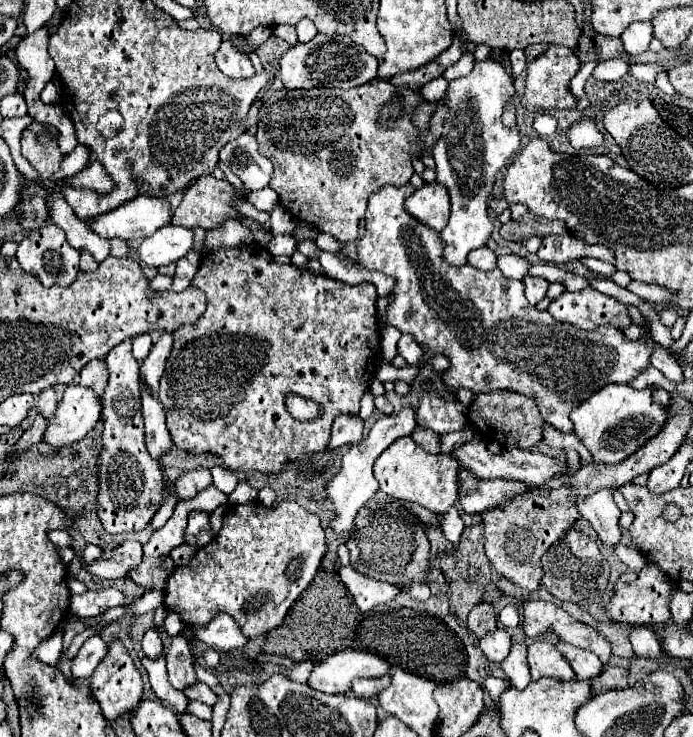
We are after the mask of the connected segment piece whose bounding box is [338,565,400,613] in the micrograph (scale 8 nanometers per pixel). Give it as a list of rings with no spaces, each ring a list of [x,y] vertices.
[[[350,565],[340,567],[338,577],[362,613],[372,611],[372,607],[376,607],[376,605],[388,603],[390,599],[394,599],[400,593],[400,589],[396,585],[368,579],[366,575],[360,575],[358,571],[354,571]]]

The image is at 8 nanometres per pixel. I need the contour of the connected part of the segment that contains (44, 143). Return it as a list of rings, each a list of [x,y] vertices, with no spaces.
[[[32,121],[22,133],[22,157],[30,161],[44,181],[48,181],[48,177],[58,171],[62,161],[56,143],[56,131],[52,131],[48,125]]]

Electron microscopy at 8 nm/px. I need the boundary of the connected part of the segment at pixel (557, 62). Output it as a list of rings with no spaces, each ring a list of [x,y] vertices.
[[[552,45],[552,51],[546,51],[530,65],[526,79],[526,95],[523,96],[522,104],[534,113],[550,109],[574,109],[576,97],[570,93],[570,81],[578,69],[580,61],[572,49]]]

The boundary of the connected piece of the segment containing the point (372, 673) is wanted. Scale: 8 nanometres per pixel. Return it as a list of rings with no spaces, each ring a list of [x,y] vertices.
[[[344,649],[326,657],[322,663],[316,663],[308,685],[316,691],[342,695],[352,687],[352,681],[358,677],[378,677],[390,671],[390,665],[368,651]]]

